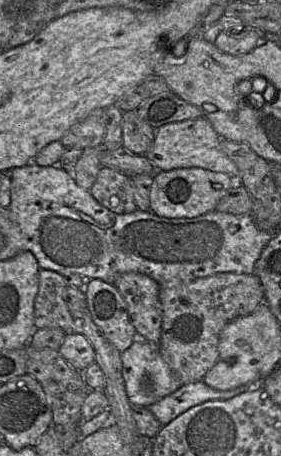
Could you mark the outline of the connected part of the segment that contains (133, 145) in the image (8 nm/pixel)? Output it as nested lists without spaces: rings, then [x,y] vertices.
[[[137,109],[124,112],[123,147],[136,155],[146,155],[153,144],[156,129],[144,121]]]

